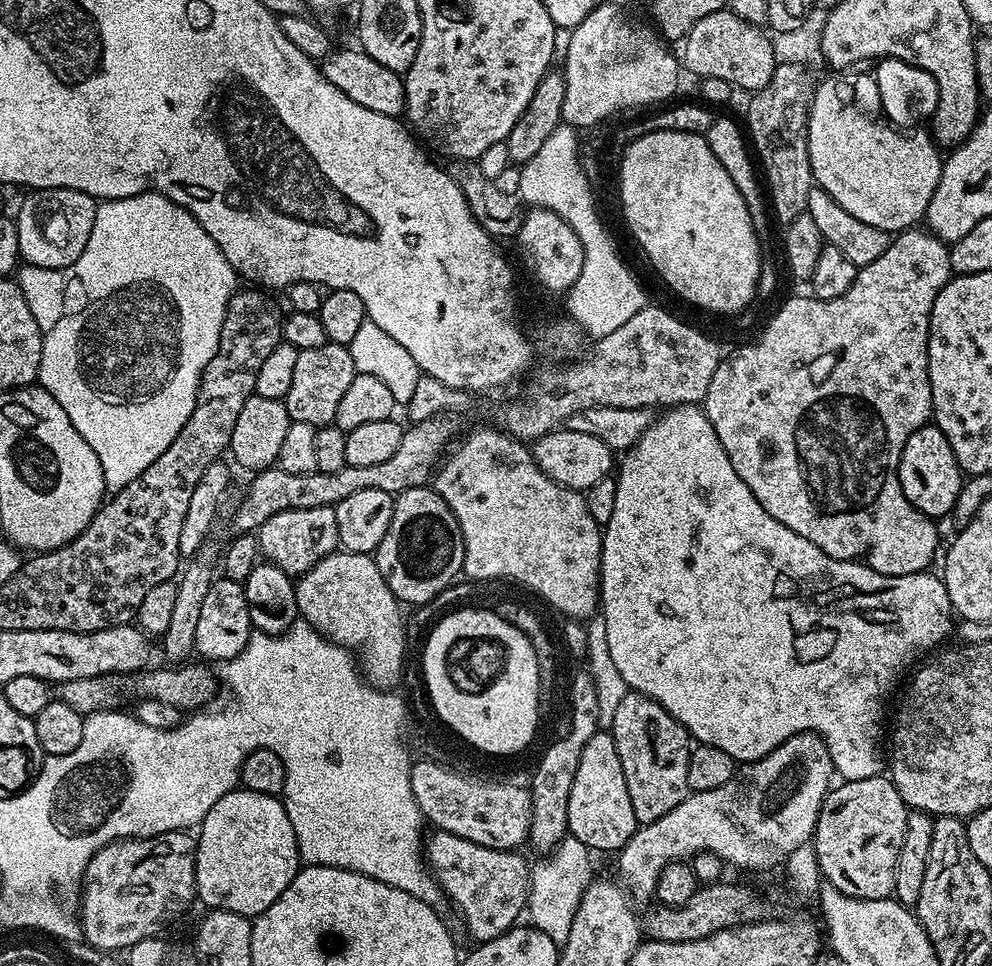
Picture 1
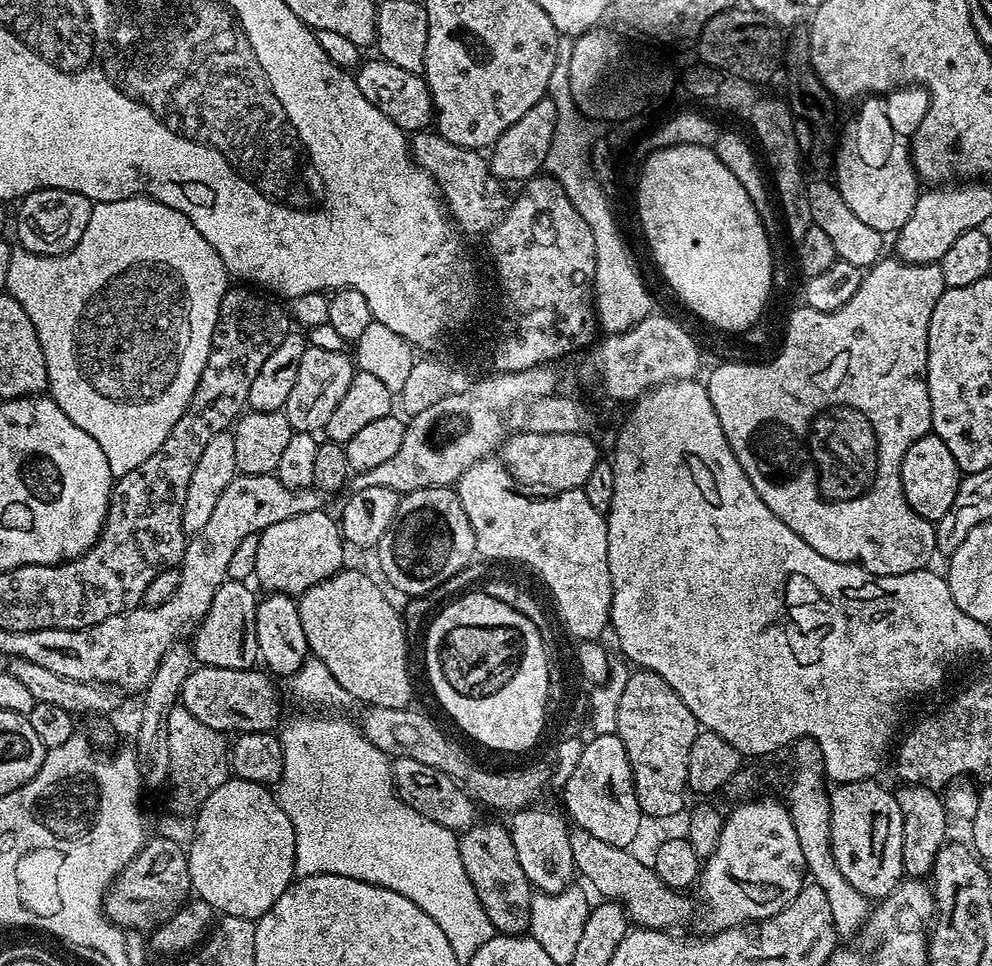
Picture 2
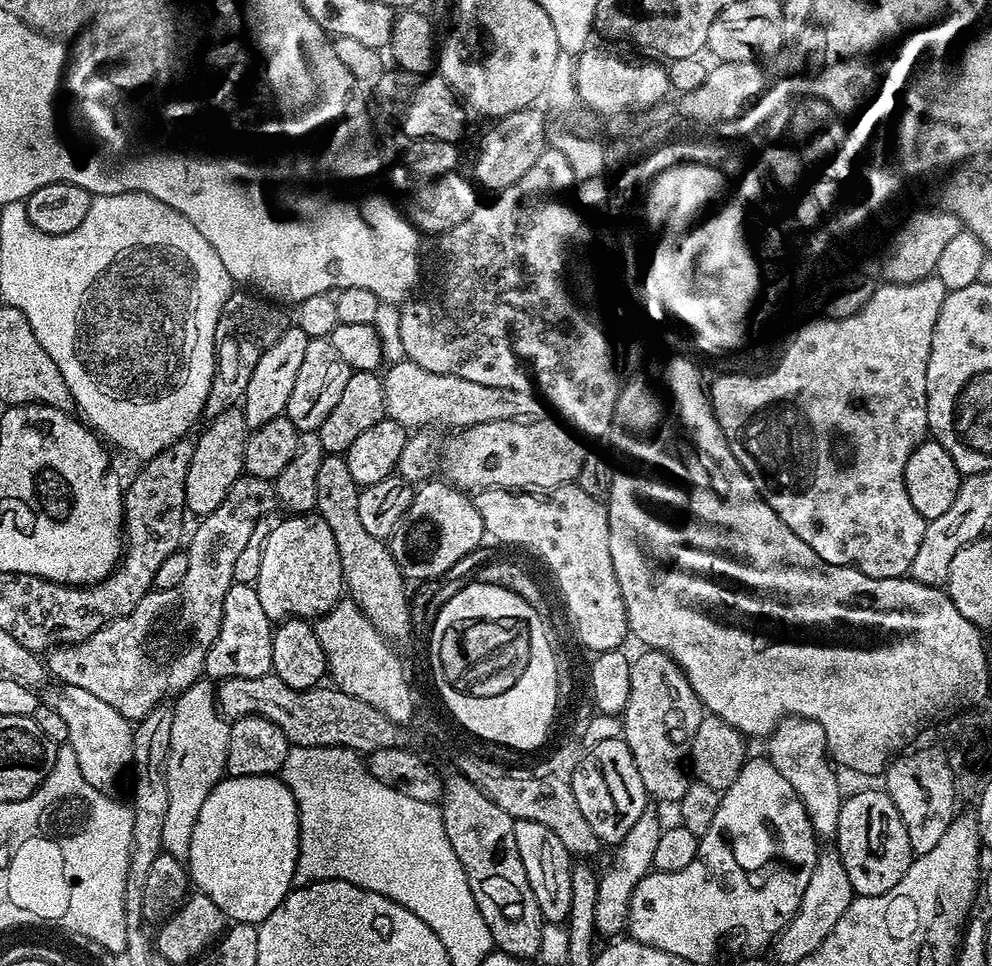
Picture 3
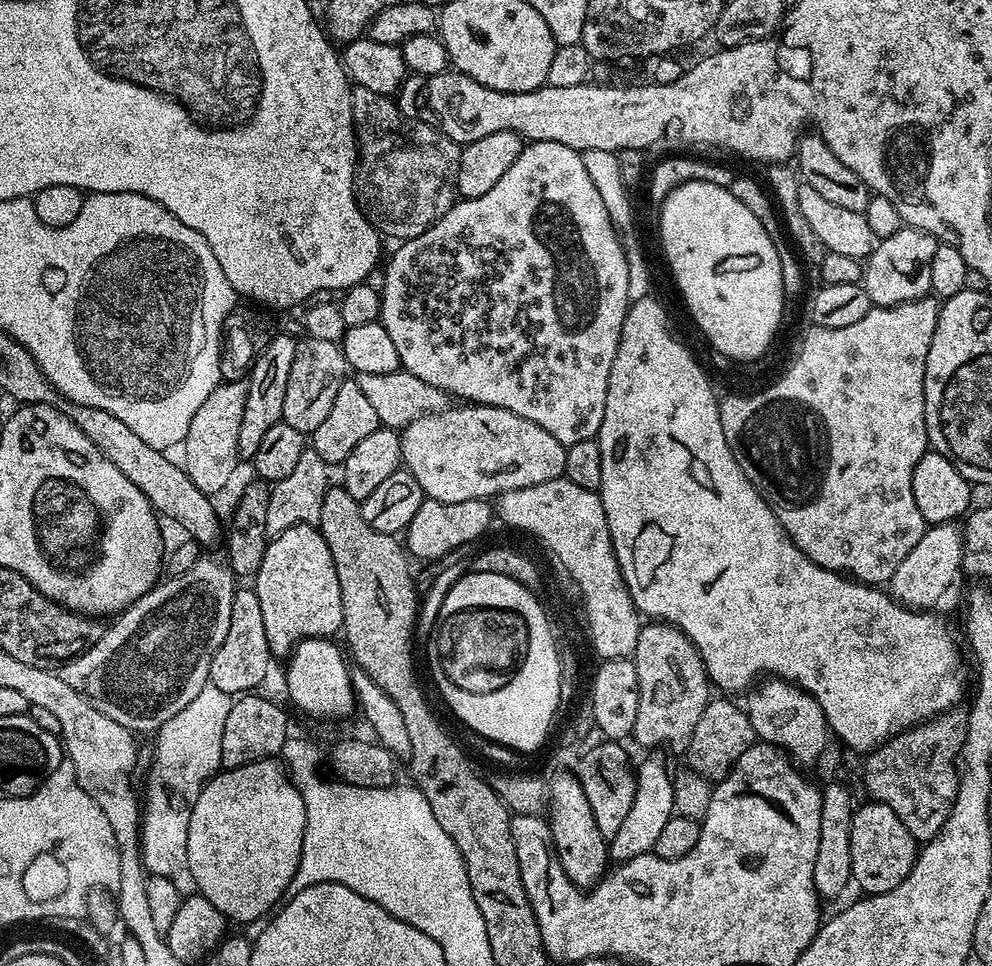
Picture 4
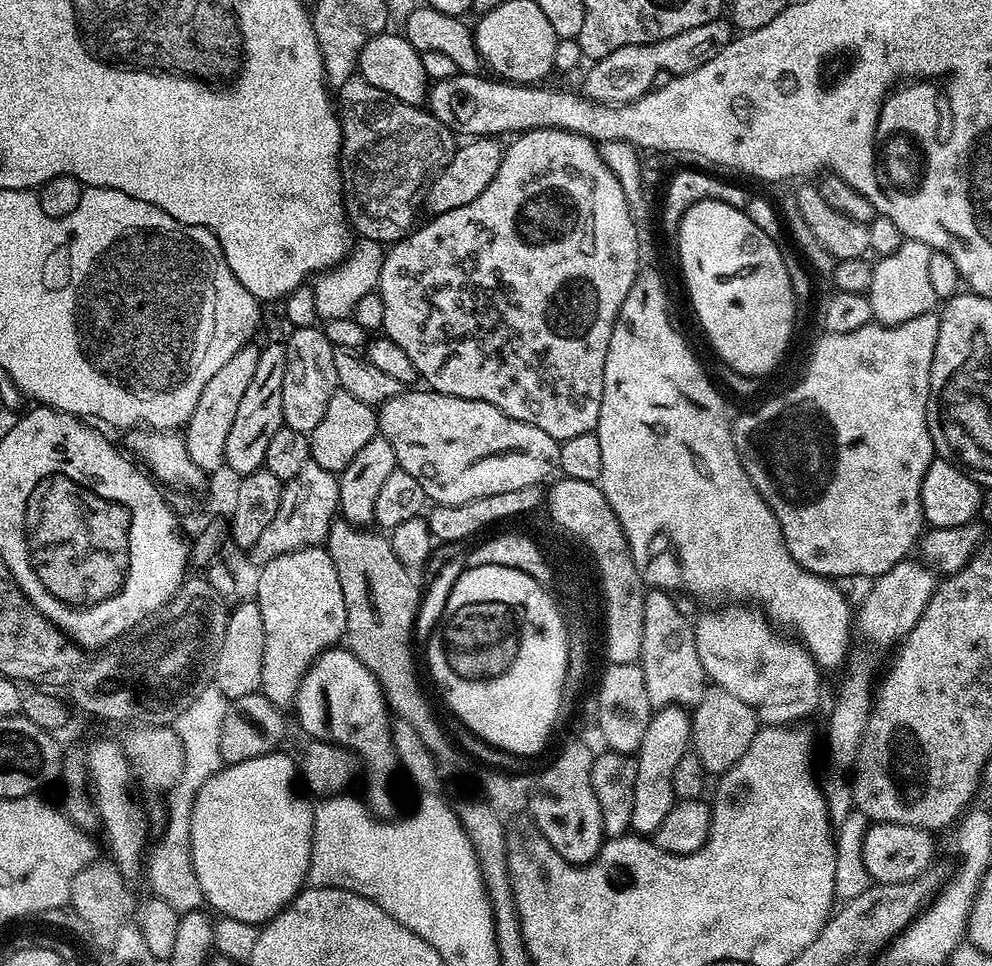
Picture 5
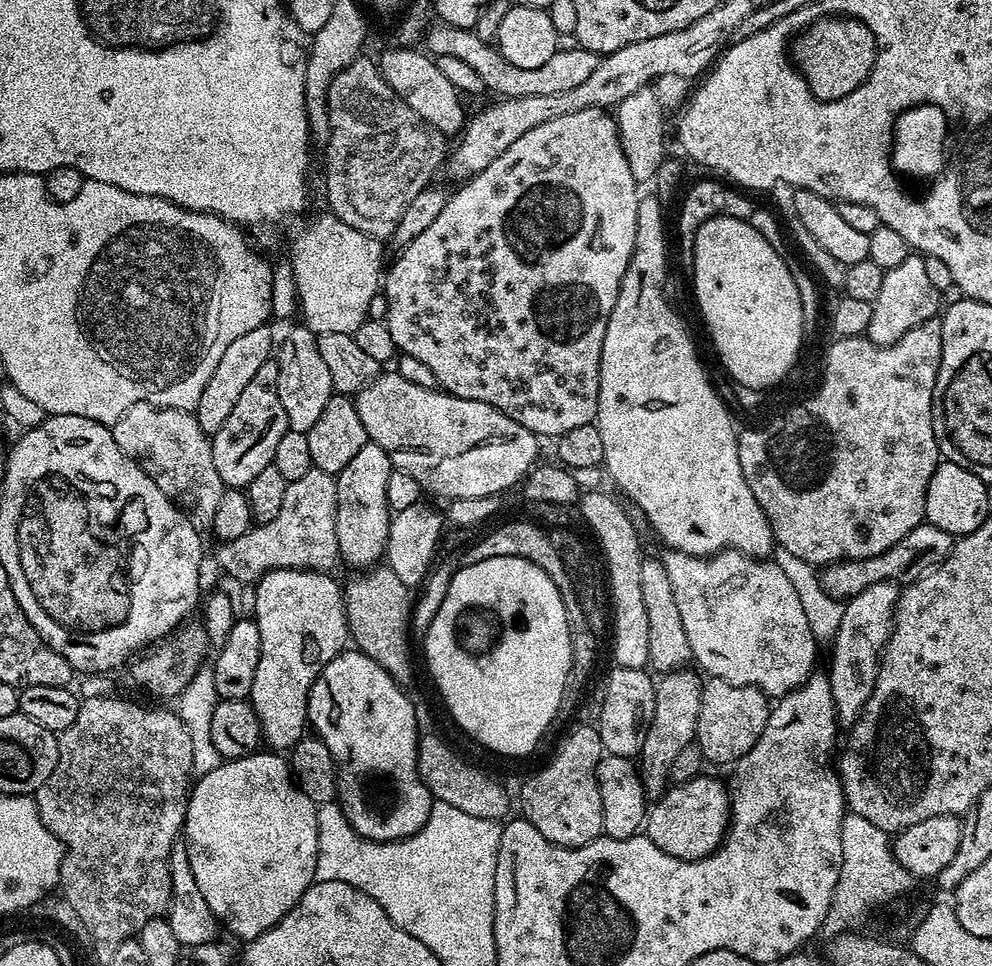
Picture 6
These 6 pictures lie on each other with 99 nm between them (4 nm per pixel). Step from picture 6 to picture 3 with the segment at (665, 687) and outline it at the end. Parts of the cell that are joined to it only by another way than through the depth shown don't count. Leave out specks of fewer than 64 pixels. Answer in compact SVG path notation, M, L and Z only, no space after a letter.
M645 810L638 822L626 833L626 838L615 845L616 857L612 865L599 877L597 886L597 905L594 909L594 926L597 933L604 938L616 938L625 931L628 922L628 907L634 886L642 877L653 871L654 850L658 846L658 838L662 831L662 823L652 810Z

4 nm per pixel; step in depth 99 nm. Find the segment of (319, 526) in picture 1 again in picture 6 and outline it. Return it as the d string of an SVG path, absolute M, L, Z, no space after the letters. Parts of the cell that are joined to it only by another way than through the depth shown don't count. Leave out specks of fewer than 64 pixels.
M279 568L273 572L268 572L265 576L261 576L255 581L256 588L256 613L254 619L258 626L258 635L262 638L262 654L258 658L258 671L254 674L254 686L250 703L254 714L258 714L258 722L260 723L260 735L263 743L272 750L290 750L299 742L305 739L306 729L309 727L308 722L308 691L314 686L314 682L318 678L318 674L322 674L322 670L339 654L349 647L350 637L348 634L348 615L344 609L344 590L341 581L335 580L335 575L327 572L311 572L309 568Z

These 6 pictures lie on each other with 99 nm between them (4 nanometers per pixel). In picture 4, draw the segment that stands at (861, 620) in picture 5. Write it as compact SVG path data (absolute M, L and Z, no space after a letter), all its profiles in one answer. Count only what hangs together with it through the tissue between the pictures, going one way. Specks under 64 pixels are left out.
M959 523L934 524L925 527L922 538L918 538L918 546L902 558L898 570L894 570L890 581L890 595L892 599L907 608L917 610L932 610L936 603L947 594L956 580L956 575L961 575L962 546L964 533Z

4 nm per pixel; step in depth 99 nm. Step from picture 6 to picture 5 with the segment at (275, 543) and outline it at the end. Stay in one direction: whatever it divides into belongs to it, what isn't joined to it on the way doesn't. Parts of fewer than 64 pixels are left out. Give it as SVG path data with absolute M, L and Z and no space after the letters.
M309 462L295 478L290 478L282 490L282 502L278 502L278 514L266 526L262 538L250 549L250 556L263 566L267 560L278 558L299 548L314 548L328 539L328 531L337 519L340 506L340 481L337 473L322 470L322 466Z

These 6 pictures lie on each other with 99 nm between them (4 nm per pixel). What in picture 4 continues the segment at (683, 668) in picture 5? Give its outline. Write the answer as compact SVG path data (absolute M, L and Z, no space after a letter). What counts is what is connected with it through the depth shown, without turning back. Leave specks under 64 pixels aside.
M648 622L641 627L630 659L638 670L638 722L634 722L634 740L648 748L644 750L660 750L663 744L683 749L710 699L708 672L694 642L673 624Z

